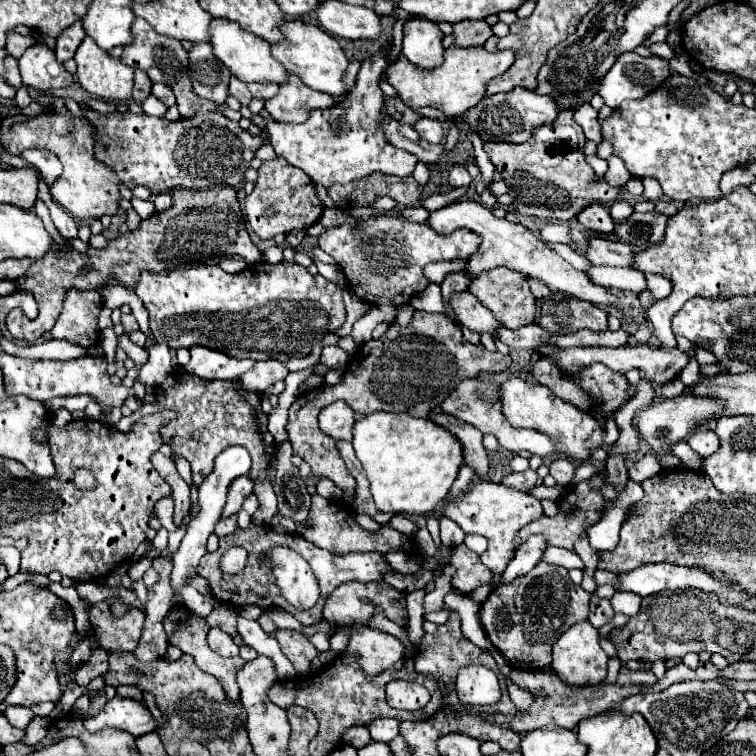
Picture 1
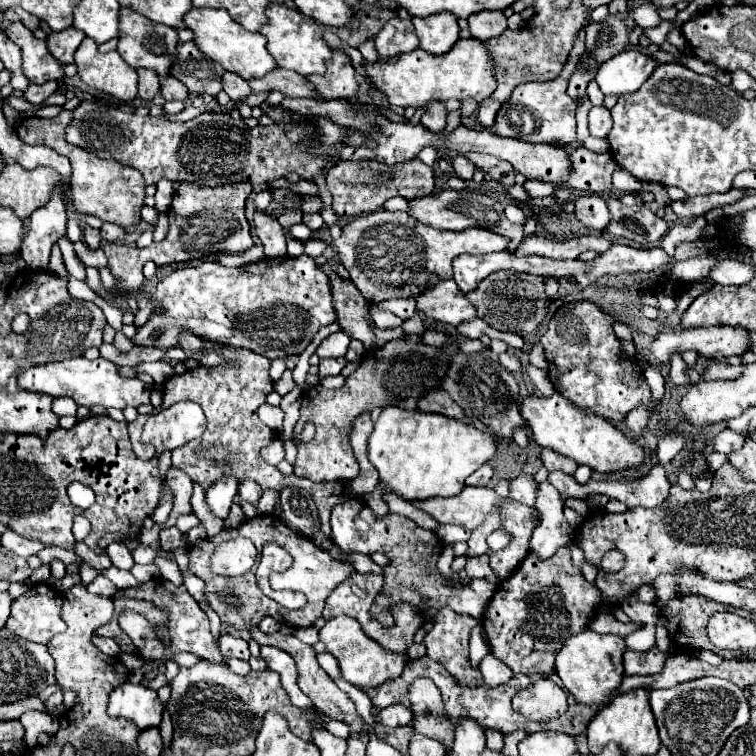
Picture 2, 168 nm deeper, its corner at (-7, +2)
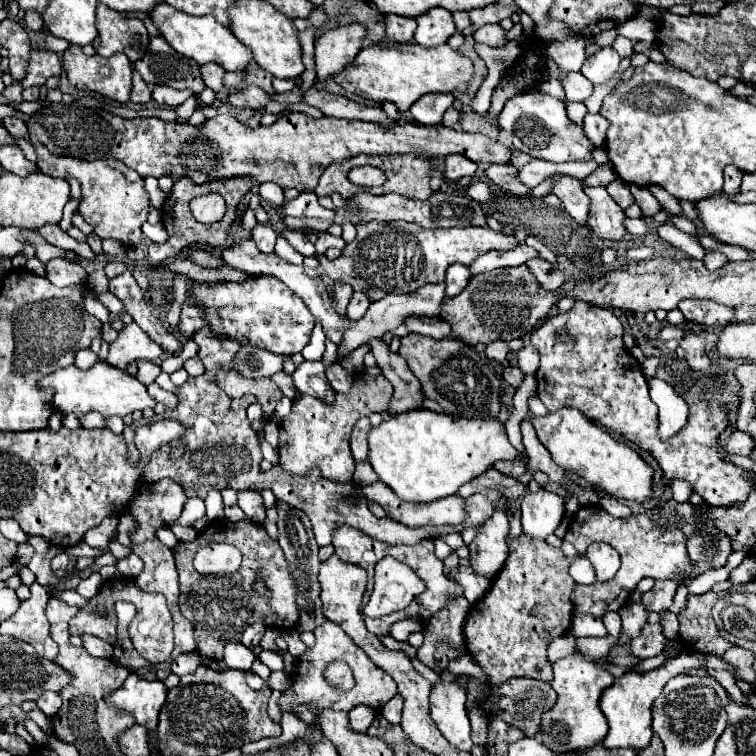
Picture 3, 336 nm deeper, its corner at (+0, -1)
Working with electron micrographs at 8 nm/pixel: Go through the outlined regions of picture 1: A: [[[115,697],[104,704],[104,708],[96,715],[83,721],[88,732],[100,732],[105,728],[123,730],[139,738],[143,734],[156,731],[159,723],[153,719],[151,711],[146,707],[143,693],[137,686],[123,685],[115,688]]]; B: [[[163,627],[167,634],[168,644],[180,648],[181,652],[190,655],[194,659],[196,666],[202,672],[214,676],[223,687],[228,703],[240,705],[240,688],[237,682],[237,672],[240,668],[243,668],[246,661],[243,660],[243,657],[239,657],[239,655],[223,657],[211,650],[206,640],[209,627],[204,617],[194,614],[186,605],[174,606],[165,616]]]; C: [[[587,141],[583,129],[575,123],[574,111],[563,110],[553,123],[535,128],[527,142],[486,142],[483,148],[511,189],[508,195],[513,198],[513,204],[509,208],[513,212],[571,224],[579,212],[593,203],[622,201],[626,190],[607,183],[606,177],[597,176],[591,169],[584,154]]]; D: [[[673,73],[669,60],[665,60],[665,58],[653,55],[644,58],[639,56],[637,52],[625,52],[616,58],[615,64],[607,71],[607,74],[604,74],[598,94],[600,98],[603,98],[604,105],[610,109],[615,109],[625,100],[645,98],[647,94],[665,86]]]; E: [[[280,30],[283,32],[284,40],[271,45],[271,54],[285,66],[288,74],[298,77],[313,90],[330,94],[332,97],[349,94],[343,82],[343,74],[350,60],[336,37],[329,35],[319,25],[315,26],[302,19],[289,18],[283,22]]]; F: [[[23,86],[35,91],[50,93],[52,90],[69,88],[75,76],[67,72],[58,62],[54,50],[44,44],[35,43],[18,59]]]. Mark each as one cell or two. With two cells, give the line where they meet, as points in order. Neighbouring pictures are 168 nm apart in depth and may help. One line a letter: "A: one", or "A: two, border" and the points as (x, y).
A: two, border (116, 695), (137, 699), (145, 705)
B: one
C: one
D: one
E: one
F: one

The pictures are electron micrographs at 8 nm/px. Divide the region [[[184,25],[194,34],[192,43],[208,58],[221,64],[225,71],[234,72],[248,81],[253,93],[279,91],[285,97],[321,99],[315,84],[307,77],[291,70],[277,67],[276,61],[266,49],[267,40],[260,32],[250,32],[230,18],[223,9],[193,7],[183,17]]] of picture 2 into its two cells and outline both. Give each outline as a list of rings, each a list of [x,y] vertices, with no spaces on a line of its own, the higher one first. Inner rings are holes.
[[[193,7],[183,17],[184,25],[194,34],[192,43],[208,58],[221,64],[225,71],[234,72],[244,80],[262,78],[277,67],[276,61],[266,49],[267,40],[260,32],[250,32],[230,18],[223,9]]]
[[[279,67],[274,68],[262,78],[247,81],[253,93],[277,90],[285,97],[321,99],[319,92],[315,91],[315,84],[311,83],[307,77]]]

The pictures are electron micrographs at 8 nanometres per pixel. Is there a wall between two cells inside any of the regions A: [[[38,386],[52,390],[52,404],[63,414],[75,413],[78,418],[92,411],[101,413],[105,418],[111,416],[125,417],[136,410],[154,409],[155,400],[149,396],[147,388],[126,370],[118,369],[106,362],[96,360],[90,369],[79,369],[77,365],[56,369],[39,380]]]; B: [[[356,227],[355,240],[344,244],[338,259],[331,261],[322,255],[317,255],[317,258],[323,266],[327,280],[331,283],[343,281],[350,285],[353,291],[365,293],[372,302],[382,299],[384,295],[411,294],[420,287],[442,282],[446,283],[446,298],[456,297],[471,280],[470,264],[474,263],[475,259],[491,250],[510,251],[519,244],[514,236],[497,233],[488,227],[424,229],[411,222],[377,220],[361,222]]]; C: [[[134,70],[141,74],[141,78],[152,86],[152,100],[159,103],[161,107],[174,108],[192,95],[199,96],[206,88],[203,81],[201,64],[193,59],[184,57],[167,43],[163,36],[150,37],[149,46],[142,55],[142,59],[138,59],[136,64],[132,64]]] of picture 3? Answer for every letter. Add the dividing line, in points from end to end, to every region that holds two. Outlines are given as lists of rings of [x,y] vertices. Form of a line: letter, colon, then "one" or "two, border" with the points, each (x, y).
A: one
B: two, border (469, 266), (460, 262), (454, 262), (446, 270), (444, 281)
C: two, border (153, 87), (158, 84), (166, 84), (174, 88), (187, 89), (193, 94)

